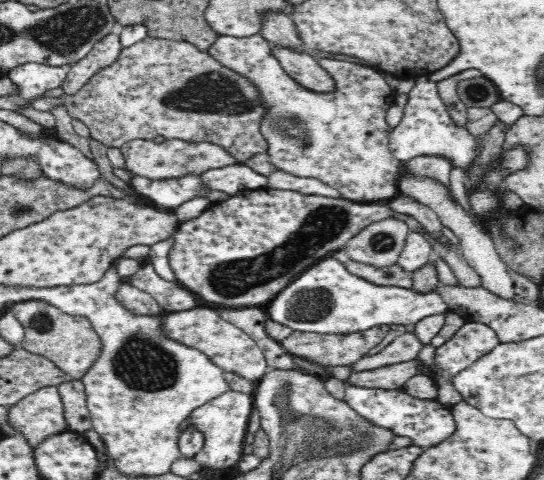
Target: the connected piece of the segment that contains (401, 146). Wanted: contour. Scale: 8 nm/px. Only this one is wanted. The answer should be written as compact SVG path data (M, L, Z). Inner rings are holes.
M419 75L415 78L415 86L408 93L407 105L405 105L404 114L401 121L390 130L389 150L395 159L406 162L410 159L421 157L421 155L438 155L445 157L450 161L452 167L463 169L467 176L473 169L473 159L477 155L480 145L480 138L477 138L467 130L466 126L457 126L453 119L449 117L447 106L439 95L437 82L431 81L429 75Z

